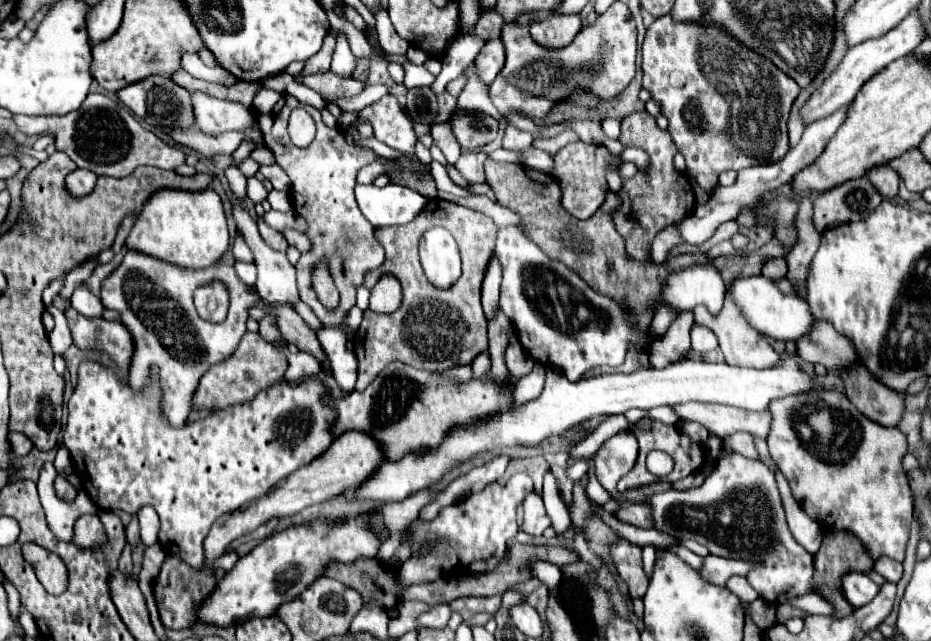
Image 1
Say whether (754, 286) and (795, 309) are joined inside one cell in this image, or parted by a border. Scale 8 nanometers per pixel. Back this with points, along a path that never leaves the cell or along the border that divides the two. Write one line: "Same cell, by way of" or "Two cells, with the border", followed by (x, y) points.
Same cell, by way of (775, 303)

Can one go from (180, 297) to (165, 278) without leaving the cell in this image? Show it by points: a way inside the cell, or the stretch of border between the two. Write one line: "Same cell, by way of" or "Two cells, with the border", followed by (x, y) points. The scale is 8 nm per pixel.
Same cell, by way of (172, 288)

